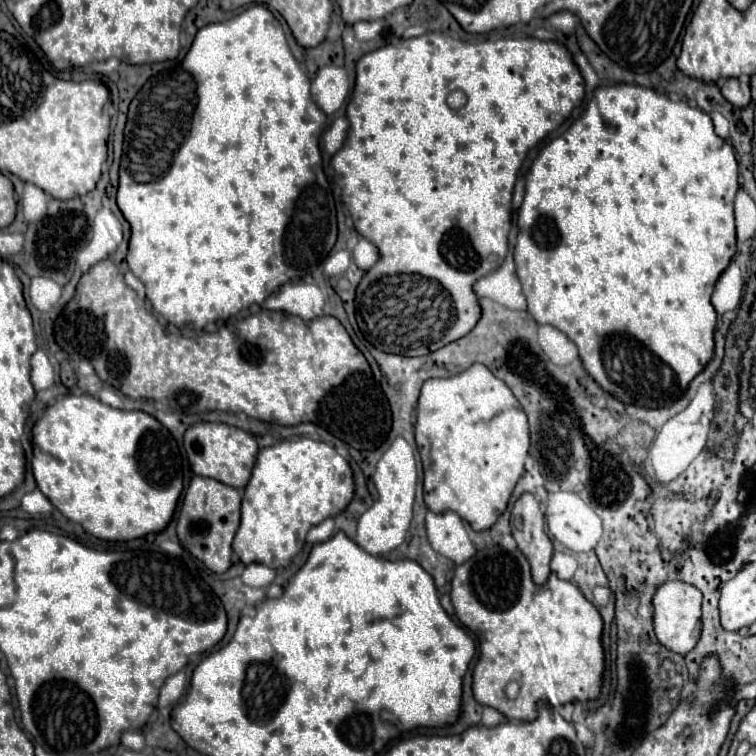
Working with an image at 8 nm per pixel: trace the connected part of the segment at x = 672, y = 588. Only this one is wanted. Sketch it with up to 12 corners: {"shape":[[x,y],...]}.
{"shape":[[664,582],[652,596],[662,646],[688,654],[700,638],[702,594]]}

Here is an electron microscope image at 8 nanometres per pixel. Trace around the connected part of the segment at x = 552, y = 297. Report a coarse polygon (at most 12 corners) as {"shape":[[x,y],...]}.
{"shape":[[598,86],[526,174],[516,276],[622,402],[714,356],[738,162]]}

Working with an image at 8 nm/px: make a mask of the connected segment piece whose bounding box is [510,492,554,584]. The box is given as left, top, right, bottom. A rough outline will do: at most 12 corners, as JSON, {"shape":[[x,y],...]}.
{"shape":[[522,494],[510,516],[512,536],[536,584],[550,576],[552,542],[534,494]]}

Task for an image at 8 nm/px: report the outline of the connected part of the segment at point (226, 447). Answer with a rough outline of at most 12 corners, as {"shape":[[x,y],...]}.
{"shape":[[222,422],[184,434],[196,474],[244,488],[258,442]]}

